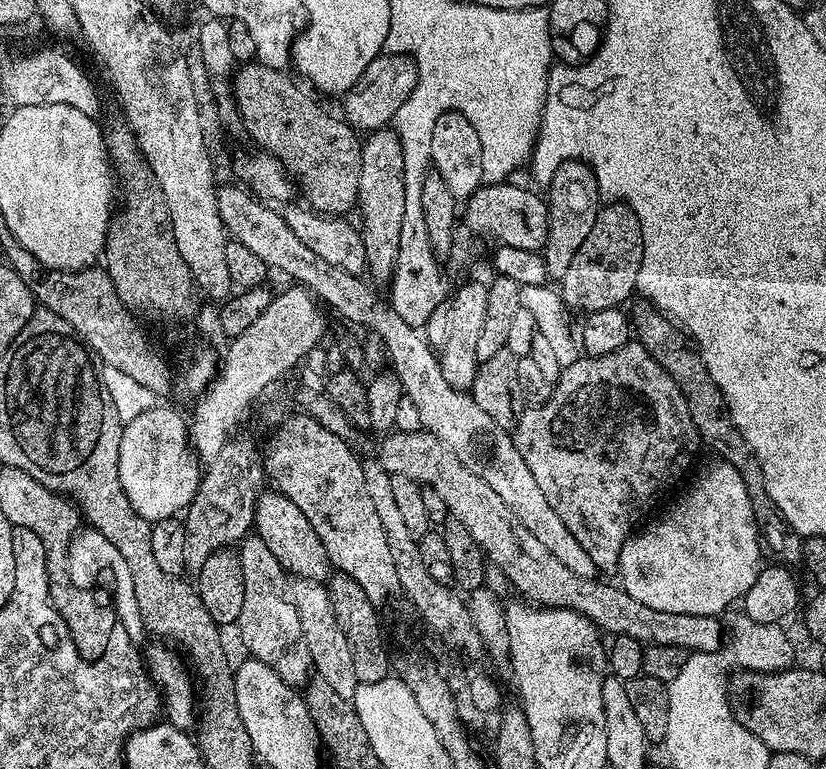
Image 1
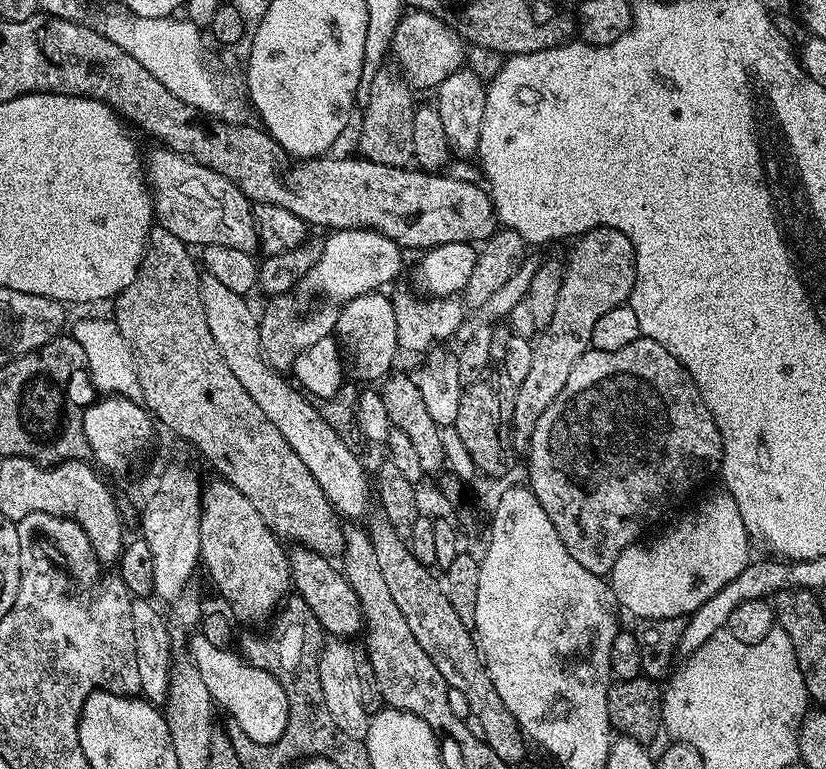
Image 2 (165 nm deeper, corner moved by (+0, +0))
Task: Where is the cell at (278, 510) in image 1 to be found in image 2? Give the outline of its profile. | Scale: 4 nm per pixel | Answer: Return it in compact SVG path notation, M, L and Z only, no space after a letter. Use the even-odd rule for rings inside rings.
M299 546L293 547L287 555L291 587L295 595L302 597L306 606L314 610L314 618L318 618L329 637L352 638L356 631L364 628L364 615L358 606L358 594L354 594L354 586L346 582L343 571L337 565L335 568L332 565L335 563L329 557Z

